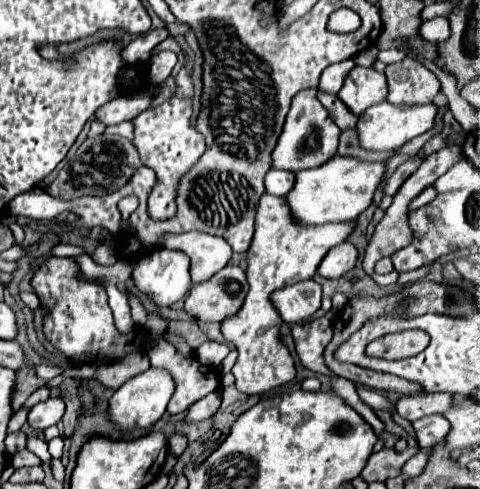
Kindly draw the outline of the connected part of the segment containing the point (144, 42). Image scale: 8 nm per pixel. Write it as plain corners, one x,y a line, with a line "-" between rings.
166,28
152,29
146,34
140,34
136,40
132,40
126,48
124,48
124,54
122,58
130,64
134,62
146,62
150,60
150,52
156,44
160,44
164,38
168,36
168,30

